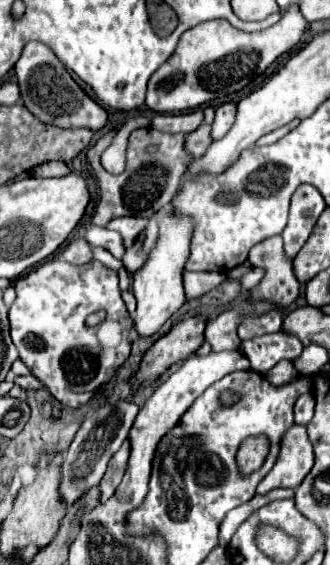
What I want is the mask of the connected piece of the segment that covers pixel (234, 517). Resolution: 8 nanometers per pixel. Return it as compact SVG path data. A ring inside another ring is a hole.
M271 490L271 492L263 494L263 496L257 494L257 496L253 496L251 502L241 504L237 510L231 510L231 512L225 516L225 522L221 524L221 544L223 544L223 548L229 546L229 540L231 540L233 532L241 526L241 522L243 522L253 510L261 508L263 504L269 504L271 500L277 500L277 498L293 498L293 496L295 496L293 490Z

